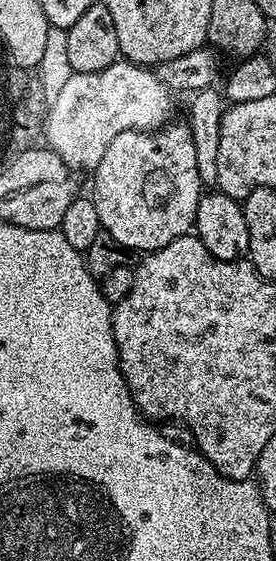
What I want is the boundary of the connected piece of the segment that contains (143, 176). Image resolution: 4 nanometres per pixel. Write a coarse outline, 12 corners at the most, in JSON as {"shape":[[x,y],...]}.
{"shape":[[187,125],[114,136],[91,175],[100,225],[129,251],[193,229]]}

